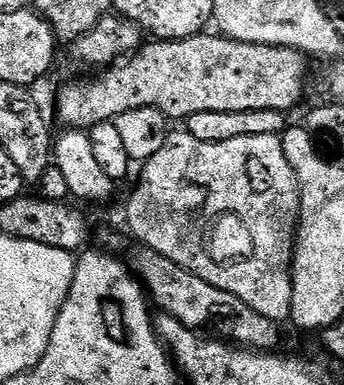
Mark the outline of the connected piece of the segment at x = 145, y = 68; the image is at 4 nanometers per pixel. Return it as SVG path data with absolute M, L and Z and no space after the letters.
M205 31L197 33L195 37L187 37L181 41L157 41L155 39L141 44L135 53L123 58L115 65L107 66L97 77L88 77L85 81L72 81L69 85L64 85L60 89L60 94L56 97L56 113L60 116L61 126L64 129L83 129L85 131L93 129L98 123L115 119L126 111L138 111L138 107L158 107L158 111L165 113L170 119L187 119L190 115L198 115L198 111L278 111L284 113L292 109L300 101L300 96L304 93L304 80L308 77L309 58L305 54L299 53L297 49L283 49L277 45L255 45L254 43L242 43L232 41L229 37L215 35L211 37L211 32Z

